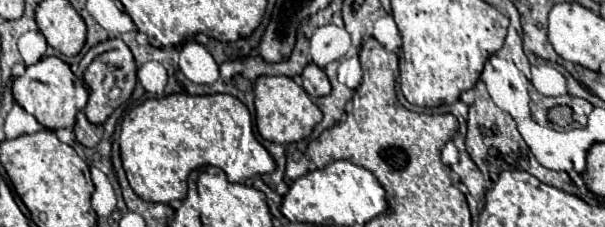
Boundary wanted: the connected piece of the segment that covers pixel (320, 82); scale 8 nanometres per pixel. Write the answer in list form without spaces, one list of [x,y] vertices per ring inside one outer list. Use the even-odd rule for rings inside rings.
[[[308,64],[302,72],[302,88],[308,92],[310,98],[320,98],[330,94],[330,82],[322,68]]]

